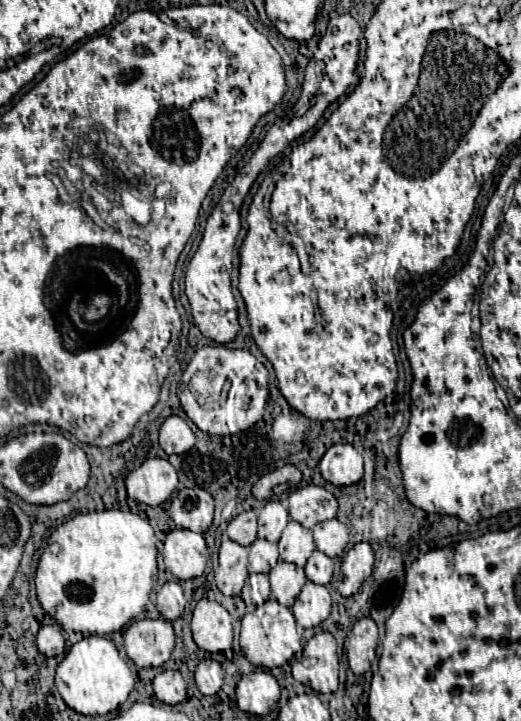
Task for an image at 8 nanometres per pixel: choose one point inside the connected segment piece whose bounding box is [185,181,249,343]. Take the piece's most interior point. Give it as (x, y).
(207, 285)

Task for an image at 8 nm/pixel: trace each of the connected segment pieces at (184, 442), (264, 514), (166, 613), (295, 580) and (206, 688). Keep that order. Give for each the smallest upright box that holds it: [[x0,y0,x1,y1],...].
[[159,415,195,455],[259,501,289,543],[157,583,187,621],[269,561,307,607],[195,659,223,695]]

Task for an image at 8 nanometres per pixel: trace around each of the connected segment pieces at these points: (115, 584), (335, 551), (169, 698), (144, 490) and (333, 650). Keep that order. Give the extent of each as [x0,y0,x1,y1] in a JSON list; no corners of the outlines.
[[35,509,157,645],[313,519,349,557],[153,671,187,705],[125,459,177,505],[293,631,339,695]]

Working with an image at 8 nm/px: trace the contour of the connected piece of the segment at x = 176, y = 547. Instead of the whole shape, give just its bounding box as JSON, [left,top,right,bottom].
[163,529,209,579]

